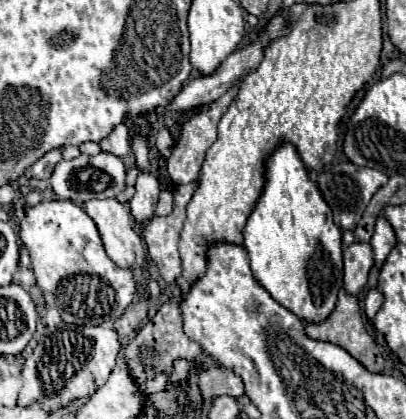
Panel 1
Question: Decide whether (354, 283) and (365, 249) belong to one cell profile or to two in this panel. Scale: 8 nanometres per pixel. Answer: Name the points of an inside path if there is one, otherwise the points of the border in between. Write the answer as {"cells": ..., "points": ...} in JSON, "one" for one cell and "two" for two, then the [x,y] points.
{"cells":"one","points":[[362,272]]}

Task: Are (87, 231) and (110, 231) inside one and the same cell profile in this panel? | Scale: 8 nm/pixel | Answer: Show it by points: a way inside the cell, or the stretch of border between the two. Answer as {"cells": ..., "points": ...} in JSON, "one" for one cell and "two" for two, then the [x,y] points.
{"cells":"two","points":[[81,206],[97,225],[105,250],[111,257],[111,260],[116,262],[121,268],[132,270],[138,289]]}

